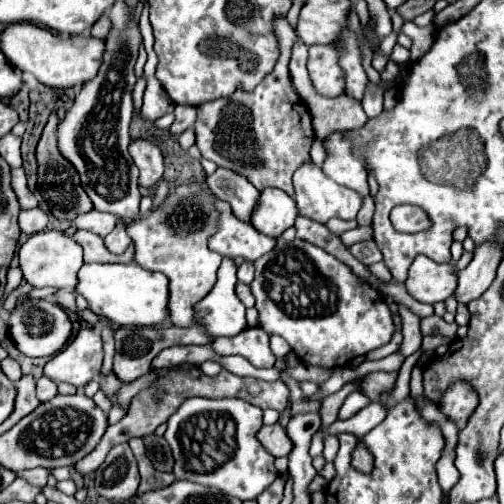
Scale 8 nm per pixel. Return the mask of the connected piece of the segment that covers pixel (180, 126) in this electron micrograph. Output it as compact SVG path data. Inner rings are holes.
M176 106L174 108L174 124L168 128L170 134L182 134L184 130L192 128L192 124L196 122L196 108L194 106Z

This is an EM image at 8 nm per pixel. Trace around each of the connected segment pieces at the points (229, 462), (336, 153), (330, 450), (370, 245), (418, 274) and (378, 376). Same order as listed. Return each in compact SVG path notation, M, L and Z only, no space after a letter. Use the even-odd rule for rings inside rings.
M188 398L168 420L164 438L176 458L174 476L196 484L214 486L240 500L256 500L276 478L274 456L256 438L262 426L262 410L236 398Z
M334 132L328 136L326 142L328 156L324 160L324 172L336 180L338 184L352 188L354 192L360 192L362 198L368 196L368 172L360 166L360 162L352 156L352 144L342 138L340 132Z
M326 436L326 440L324 440L324 458L326 458L326 462L332 462L334 460L334 456L336 456L336 452L338 452L338 438L336 436Z
M366 240L366 242L358 242L354 246L350 246L350 252L362 262L362 264L376 264L382 260L382 252L376 246L374 240Z
M420 254L410 266L406 278L406 290L412 298L426 304L436 304L446 300L458 284L456 266L452 262L434 262L428 256Z
M384 370L370 372L370 374L366 374L362 378L362 388L364 388L364 392L368 392L368 398L372 402L376 402L378 394L382 392L382 388L392 386L396 382L396 376L398 376L398 372L384 372Z

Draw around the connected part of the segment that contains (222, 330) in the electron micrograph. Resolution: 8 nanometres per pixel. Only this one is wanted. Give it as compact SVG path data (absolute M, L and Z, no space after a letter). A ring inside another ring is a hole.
M228 256L222 258L214 288L194 306L196 310L194 320L202 328L206 328L206 334L210 340L216 340L222 336L236 336L248 326L246 308L236 298L237 270L232 258ZM198 312L206 312L206 314L198 316Z

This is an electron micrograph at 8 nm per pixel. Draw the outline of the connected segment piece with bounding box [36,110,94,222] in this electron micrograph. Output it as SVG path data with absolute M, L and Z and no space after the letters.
M56 110L50 114L48 124L44 126L44 132L40 136L40 142L36 146L36 160L38 160L38 190L44 196L44 200L48 202L52 214L58 220L66 220L66 222L74 222L76 216L90 212L92 200L88 198L88 194L84 192L82 184L80 184L80 176L76 176L76 168L72 168L72 164L68 164L68 160L64 160L64 156L60 156L58 150L58 138L56 138L56 126L58 126L58 114Z

